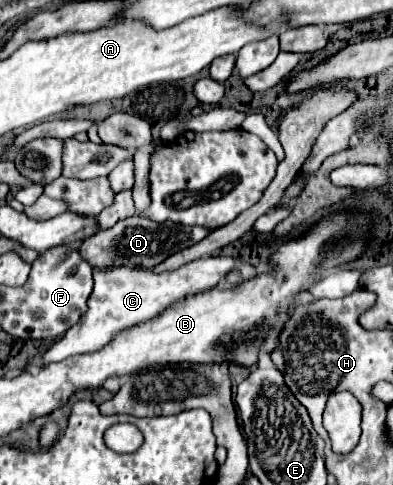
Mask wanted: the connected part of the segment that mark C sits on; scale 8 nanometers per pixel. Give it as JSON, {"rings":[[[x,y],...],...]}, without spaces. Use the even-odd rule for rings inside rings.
{"rings":[[[211,256],[211,258],[193,260],[191,264],[185,264],[179,270],[163,272],[163,274],[153,274],[147,270],[125,268],[125,266],[119,266],[115,270],[93,268],[95,288],[89,296],[89,310],[81,316],[81,320],[75,326],[71,326],[65,332],[63,338],[59,338],[41,356],[41,364],[45,366],[51,362],[61,362],[61,360],[77,356],[77,354],[97,352],[103,346],[107,346],[117,332],[123,332],[127,328],[153,320],[155,316],[165,312],[177,300],[185,300],[187,296],[193,296],[193,294],[205,292],[209,288],[215,288],[219,284],[225,284],[225,276],[233,268],[235,268],[235,260],[227,258],[227,256]]]}

